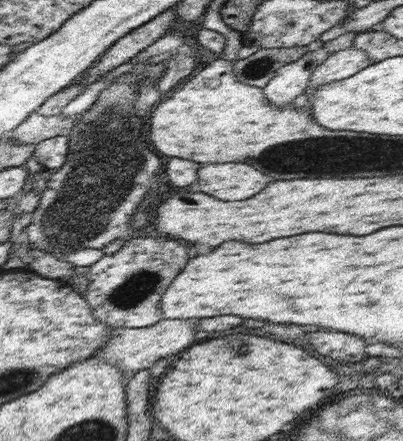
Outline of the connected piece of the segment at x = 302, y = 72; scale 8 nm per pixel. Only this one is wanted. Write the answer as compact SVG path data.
M320 47L314 51L306 51L298 60L279 68L263 88L266 100L270 100L274 106L282 107L293 102L300 94L305 94L312 73L328 55L328 52Z

